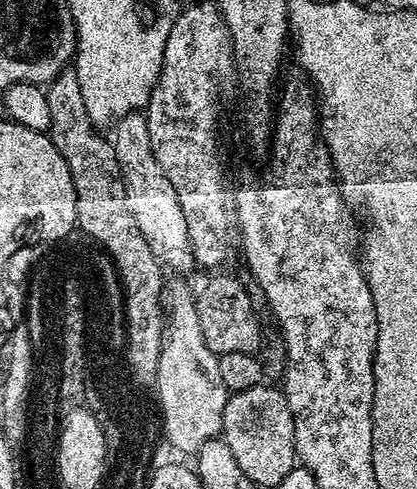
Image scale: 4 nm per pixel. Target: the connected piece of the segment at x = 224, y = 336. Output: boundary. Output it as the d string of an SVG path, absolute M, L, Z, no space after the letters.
M218 274L206 282L206 287L196 294L200 332L204 332L204 344L214 354L228 352L248 352L258 354L262 346L262 326L258 323L258 314L254 311L254 302L246 291L246 286L230 274Z

